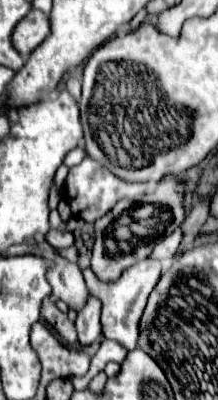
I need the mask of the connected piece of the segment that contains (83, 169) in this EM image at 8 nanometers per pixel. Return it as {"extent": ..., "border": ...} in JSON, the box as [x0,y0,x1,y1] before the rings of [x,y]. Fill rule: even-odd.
{"extent":[67,159,145,223],"border":[[[83,159],[77,167],[73,167],[73,171],[67,177],[67,201],[71,205],[71,211],[75,217],[81,217],[87,223],[95,223],[97,219],[101,219],[105,213],[109,213],[117,199],[135,199],[137,195],[145,193],[145,185],[141,183],[127,183],[119,177],[115,177],[113,173],[109,173],[107,169],[99,167],[99,163],[95,163],[93,159]]]}

